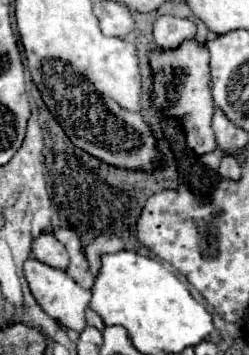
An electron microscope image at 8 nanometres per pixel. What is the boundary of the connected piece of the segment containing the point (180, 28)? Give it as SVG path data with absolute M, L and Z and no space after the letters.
M160 16L154 22L154 42L160 48L178 46L186 38L196 36L196 22L174 16Z

